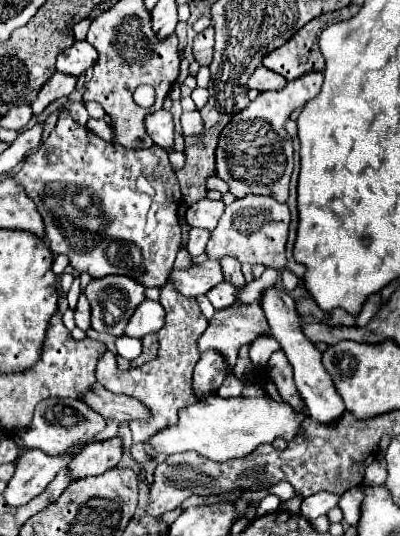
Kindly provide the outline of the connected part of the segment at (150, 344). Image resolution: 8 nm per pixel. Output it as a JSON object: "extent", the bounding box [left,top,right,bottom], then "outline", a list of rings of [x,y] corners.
{"extent":[131,335,157,367],"outline":[[[147,335],[141,339],[141,343],[143,343],[143,351],[137,359],[131,361],[131,367],[139,367],[157,355],[157,335]]]}

